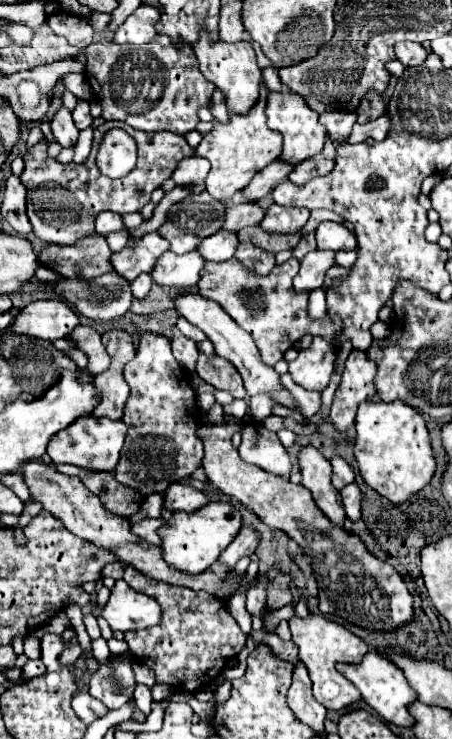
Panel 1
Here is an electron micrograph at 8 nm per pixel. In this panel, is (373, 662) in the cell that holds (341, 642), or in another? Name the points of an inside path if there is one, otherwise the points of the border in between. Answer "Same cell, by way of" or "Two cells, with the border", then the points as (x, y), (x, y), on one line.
Two cells, with the border (362, 699), (358, 689), (337, 670), (337, 666), (339, 664), (361, 663), (369, 650)

